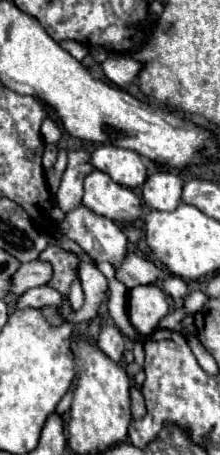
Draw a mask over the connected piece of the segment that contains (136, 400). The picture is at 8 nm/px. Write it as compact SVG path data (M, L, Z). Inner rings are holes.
M132 387L132 389L130 389L130 409L132 409L132 417L134 417L134 419L138 419L138 417L144 417L144 415L146 415L144 397L142 397L142 393L140 393L136 387Z

